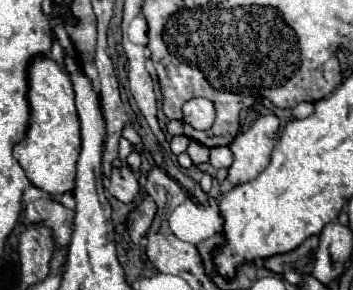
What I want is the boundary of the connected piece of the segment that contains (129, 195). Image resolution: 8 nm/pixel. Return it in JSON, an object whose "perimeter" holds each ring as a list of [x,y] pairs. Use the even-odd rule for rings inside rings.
{"perimeter":[[[128,164],[112,168],[108,192],[124,204],[134,200],[134,196],[138,194],[138,180],[136,180],[136,176]]]}

